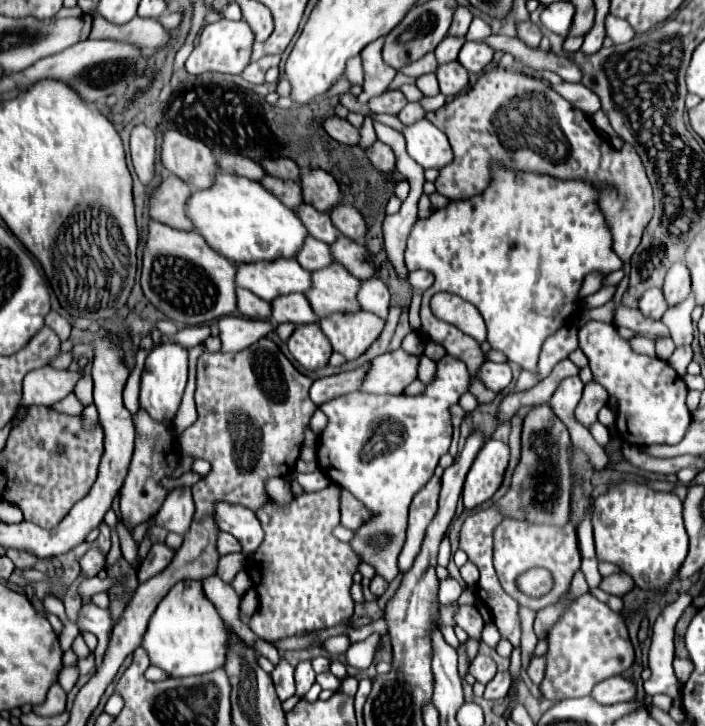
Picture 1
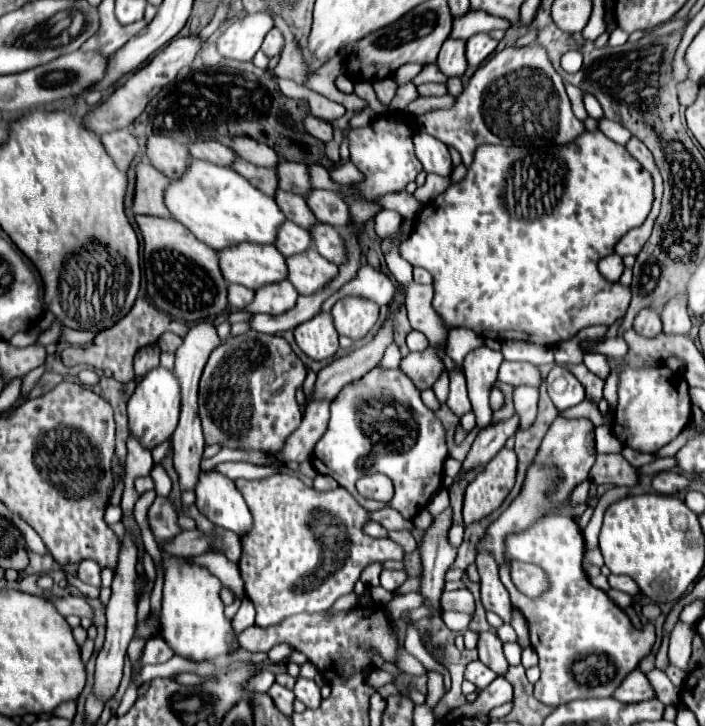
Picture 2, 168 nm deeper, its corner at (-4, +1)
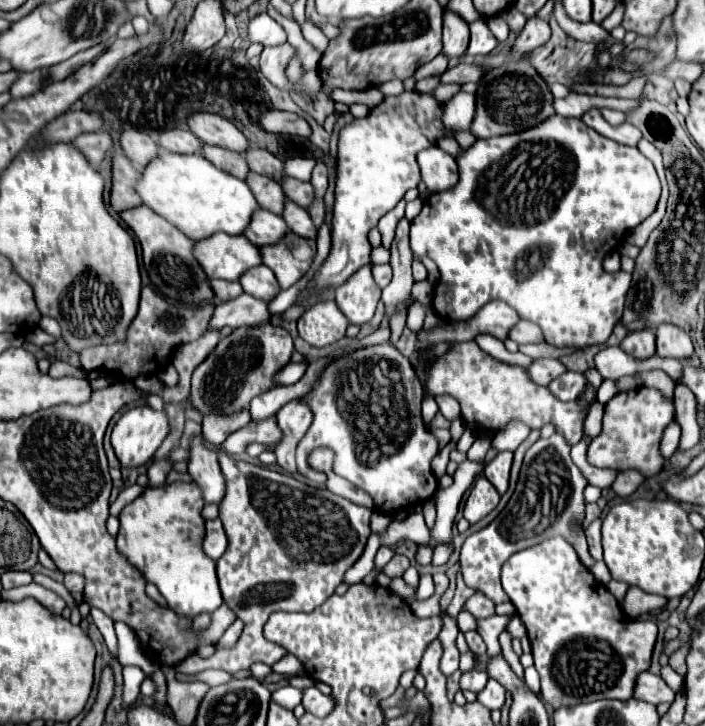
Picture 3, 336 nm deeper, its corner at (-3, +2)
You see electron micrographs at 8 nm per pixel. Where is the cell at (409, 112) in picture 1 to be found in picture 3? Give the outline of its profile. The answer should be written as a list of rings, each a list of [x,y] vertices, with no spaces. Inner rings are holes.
[[[441,84],[441,86],[437,86],[431,94],[435,94],[435,98],[437,98],[437,102],[447,102],[449,98],[453,98],[455,94],[459,92],[459,84]]]

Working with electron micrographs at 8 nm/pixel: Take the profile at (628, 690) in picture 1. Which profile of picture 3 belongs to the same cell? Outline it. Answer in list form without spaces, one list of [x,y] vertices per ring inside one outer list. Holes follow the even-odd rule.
[[[643,672],[643,674],[639,674],[639,678],[635,682],[633,698],[657,706],[661,702],[673,702],[675,692],[665,684],[665,680],[661,676],[655,676],[651,672]]]

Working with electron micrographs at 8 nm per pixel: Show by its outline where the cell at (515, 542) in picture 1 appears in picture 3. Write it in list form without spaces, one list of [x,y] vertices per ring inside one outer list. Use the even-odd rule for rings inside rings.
[[[563,536],[543,540],[541,544],[513,554],[503,564],[501,584],[527,628],[535,668],[541,676],[543,702],[551,704],[553,708],[561,708],[601,698],[629,700],[633,696],[635,678],[651,664],[657,626],[651,620],[631,620],[629,624],[615,596],[611,596],[611,592],[593,578],[589,568],[579,562],[575,548],[571,548],[571,544]]]

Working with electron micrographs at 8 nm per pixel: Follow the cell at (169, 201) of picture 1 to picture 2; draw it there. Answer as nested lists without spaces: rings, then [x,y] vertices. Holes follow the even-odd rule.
[[[136,161],[136,189],[132,199],[134,215],[154,215],[154,217],[170,217],[164,205],[164,187],[168,179],[152,169],[146,161]]]

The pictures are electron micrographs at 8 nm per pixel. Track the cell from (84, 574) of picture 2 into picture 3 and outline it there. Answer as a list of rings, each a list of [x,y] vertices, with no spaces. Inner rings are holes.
[[[77,572],[65,574],[65,586],[67,586],[69,592],[81,592],[85,588],[85,578]]]

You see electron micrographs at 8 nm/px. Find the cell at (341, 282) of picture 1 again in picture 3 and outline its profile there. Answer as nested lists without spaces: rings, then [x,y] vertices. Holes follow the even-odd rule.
[[[289,232],[279,244],[263,246],[263,264],[273,270],[283,290],[297,284],[311,268],[315,260],[315,240]]]

